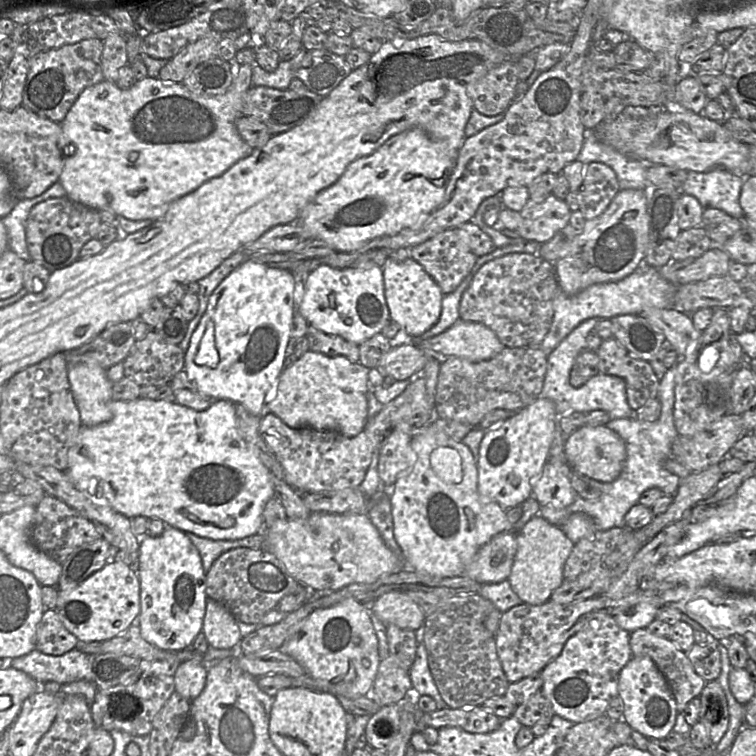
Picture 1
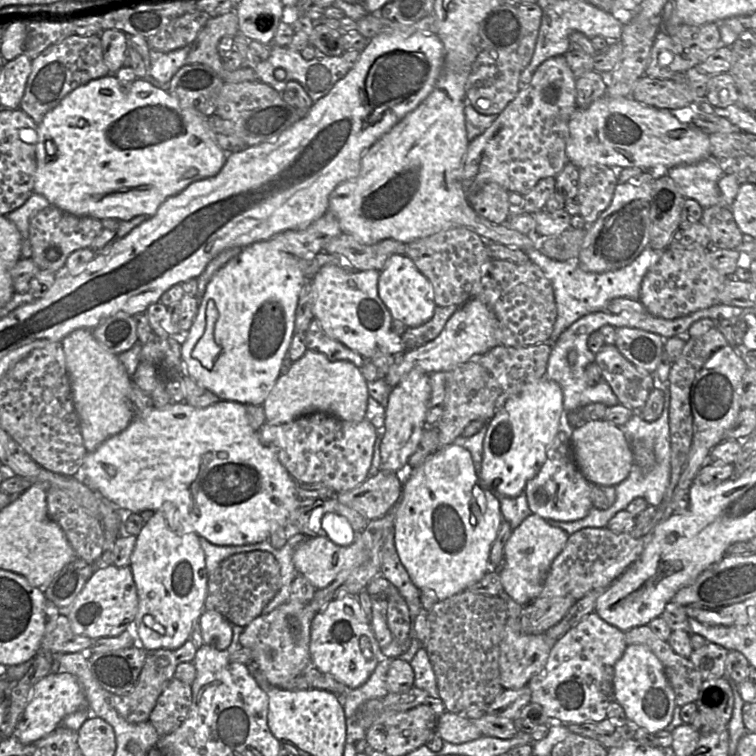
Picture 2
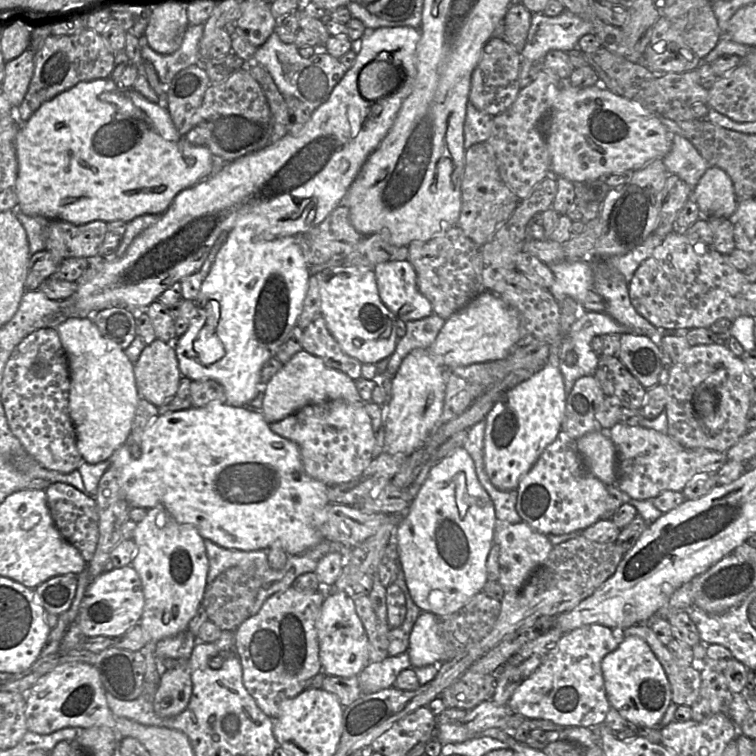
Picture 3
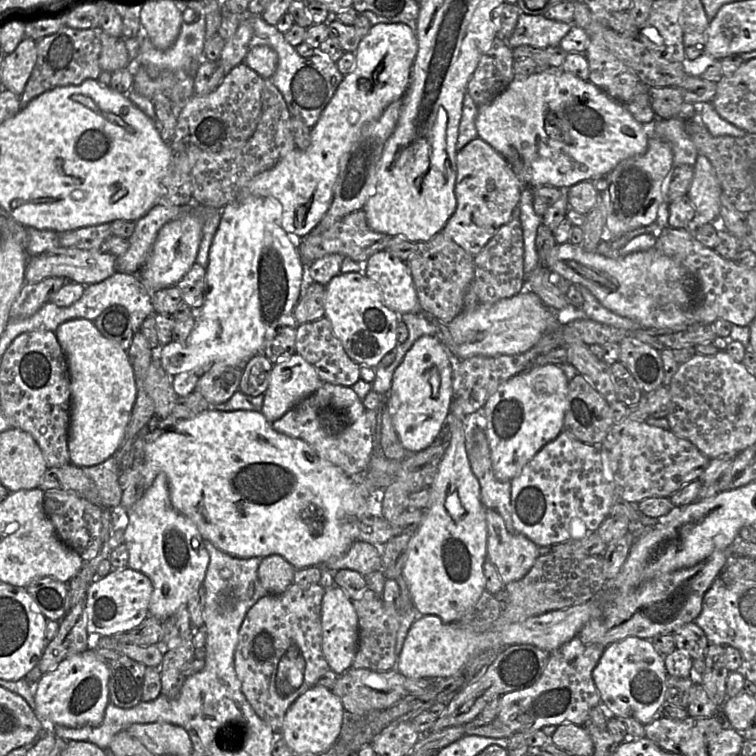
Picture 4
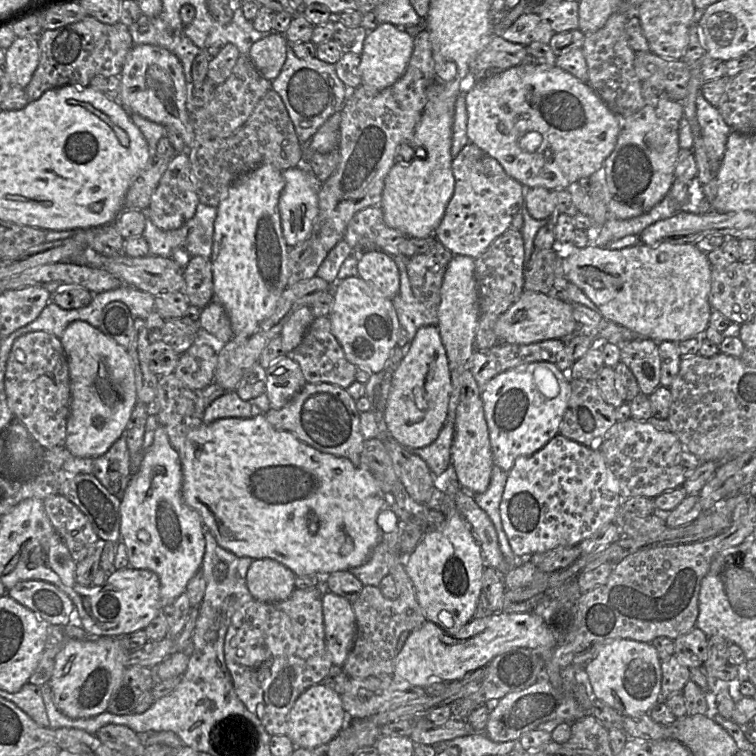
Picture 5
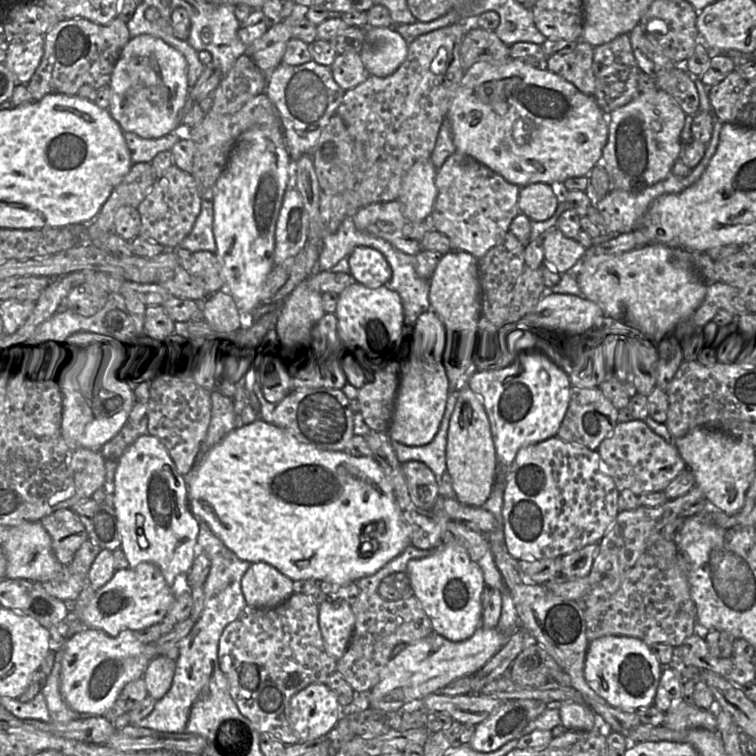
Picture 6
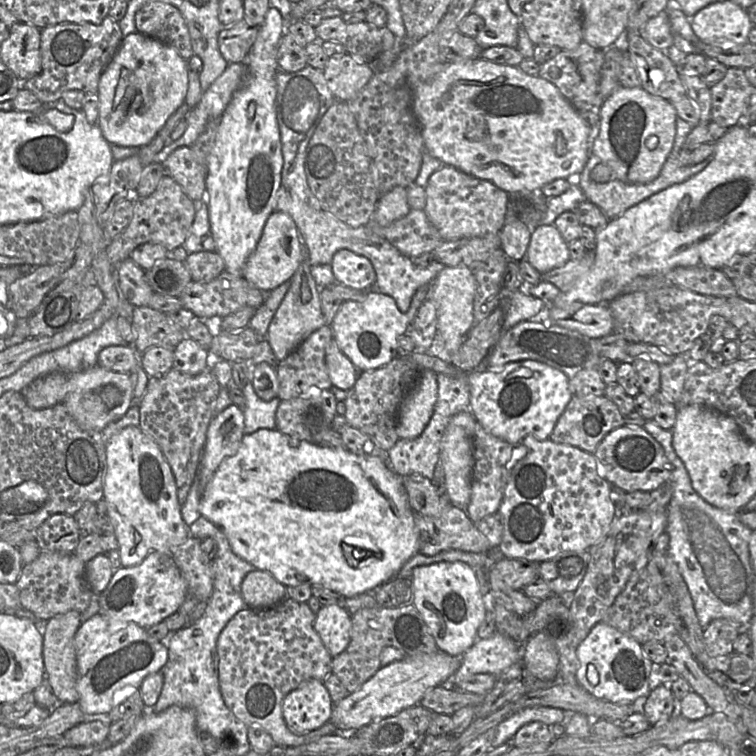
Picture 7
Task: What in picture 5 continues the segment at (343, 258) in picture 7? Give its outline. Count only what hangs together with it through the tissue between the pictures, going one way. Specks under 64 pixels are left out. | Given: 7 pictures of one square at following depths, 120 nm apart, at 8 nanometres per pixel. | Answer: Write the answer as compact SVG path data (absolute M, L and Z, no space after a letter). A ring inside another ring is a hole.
M369 250L359 254L357 275L387 298L392 299L399 291L399 267L395 259L382 250Z

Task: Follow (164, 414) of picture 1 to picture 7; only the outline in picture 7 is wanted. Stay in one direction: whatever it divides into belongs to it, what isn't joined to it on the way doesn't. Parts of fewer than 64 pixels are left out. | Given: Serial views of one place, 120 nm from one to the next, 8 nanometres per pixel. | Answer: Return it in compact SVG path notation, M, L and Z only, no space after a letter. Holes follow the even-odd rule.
M261 428L251 434L244 434L236 453L225 458L213 477L205 486L198 510L200 514L216 525L226 535L232 551L241 559L253 565L256 569L269 572L276 580L284 585L320 584L344 597L354 597L370 592L380 587L396 575L403 564L419 552L417 529L414 523L414 511L411 509L403 485L402 476L398 475L382 458L370 455L359 455L348 449L336 449L328 446L313 444L309 441L294 440L283 434L277 428ZM345 537L352 541L371 542L379 548L380 553L361 558L356 564L348 561L344 554L342 543Z

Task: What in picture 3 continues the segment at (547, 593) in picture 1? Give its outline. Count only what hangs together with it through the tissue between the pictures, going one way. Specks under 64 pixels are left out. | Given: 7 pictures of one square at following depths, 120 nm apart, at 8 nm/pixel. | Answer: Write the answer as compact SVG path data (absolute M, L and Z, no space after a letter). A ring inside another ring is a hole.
M498 519L493 544L499 547L500 575L498 582L505 592L517 591L522 588L532 573L544 563L554 547L547 535L534 530L526 522L510 524Z

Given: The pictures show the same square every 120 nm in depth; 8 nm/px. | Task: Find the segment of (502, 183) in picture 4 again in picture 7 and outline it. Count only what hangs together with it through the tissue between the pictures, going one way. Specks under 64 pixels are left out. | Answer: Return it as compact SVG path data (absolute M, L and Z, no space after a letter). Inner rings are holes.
M442 165L430 176L424 188L424 211L444 241L500 233L505 225L510 195L490 181L476 178L453 166Z

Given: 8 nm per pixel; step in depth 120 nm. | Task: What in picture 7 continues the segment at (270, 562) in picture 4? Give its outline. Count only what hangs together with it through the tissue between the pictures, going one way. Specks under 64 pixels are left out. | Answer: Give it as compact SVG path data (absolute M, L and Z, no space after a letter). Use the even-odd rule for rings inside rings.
M254 569L247 573L241 583L241 594L246 607L270 608L286 598L286 585L276 580L269 572Z

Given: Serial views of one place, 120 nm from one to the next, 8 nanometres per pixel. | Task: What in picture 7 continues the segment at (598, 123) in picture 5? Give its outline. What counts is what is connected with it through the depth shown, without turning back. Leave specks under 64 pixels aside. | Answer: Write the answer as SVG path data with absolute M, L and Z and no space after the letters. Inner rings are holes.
M481 58L457 63L449 63L440 71L439 65L410 65L408 86L412 92L412 110L421 129L425 152L439 159L443 165L450 165L476 178L487 180L504 190L509 195L530 195L537 193L544 185L557 180L574 180L584 169L591 154L591 128L577 113L558 88L541 78L524 73L518 66L501 65Z

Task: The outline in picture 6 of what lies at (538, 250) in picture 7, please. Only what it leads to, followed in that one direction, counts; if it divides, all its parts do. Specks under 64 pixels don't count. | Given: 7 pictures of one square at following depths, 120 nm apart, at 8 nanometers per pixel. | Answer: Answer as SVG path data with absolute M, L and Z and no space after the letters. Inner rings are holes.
M555 226L543 233L543 249L544 263L560 275L572 271L586 251L580 243L565 237Z

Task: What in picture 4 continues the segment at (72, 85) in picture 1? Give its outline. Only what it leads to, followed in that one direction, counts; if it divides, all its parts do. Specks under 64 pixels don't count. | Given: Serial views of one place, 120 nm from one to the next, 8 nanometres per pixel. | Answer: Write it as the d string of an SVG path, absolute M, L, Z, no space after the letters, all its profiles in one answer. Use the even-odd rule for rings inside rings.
M62 27L58 32L37 41L37 60L20 95L20 110L38 95L59 86L80 85L85 80L97 80L102 72L114 73L130 62L125 39L113 37L101 27L75 29Z

